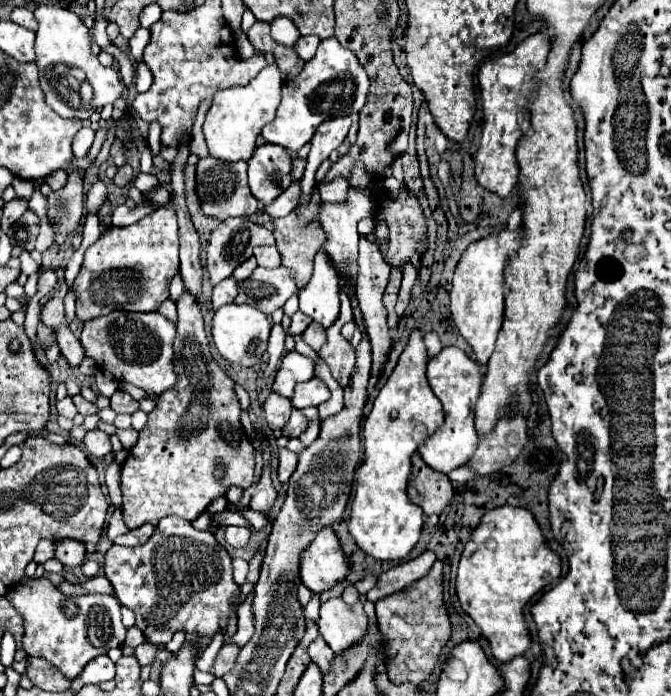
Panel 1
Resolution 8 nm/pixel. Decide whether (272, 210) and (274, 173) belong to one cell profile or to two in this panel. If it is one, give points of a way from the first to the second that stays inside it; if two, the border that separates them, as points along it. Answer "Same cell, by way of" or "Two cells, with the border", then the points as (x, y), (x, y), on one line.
Two cells, with the border (262, 207), (270, 205), (272, 201), (275, 201), (293, 183), (293, 180)

